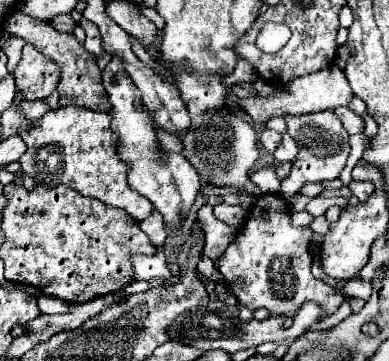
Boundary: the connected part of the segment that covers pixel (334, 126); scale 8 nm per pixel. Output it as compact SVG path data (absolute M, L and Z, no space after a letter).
M319 111L319 113L307 113L307 115L287 115L287 133L295 139L299 153L293 161L291 175L281 181L281 197L291 199L305 183L321 183L329 179L337 179L343 171L347 157L349 157L349 133L343 129L341 121L335 117L333 111Z

